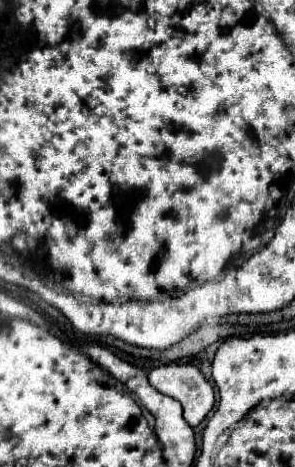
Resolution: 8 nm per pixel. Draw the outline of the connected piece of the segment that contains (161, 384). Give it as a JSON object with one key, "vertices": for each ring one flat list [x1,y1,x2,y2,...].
{"vertices":[[167,364,151,370,149,382,155,390,181,402,183,418,189,426,197,426,205,420,215,402,213,386,205,380,193,364]]}

